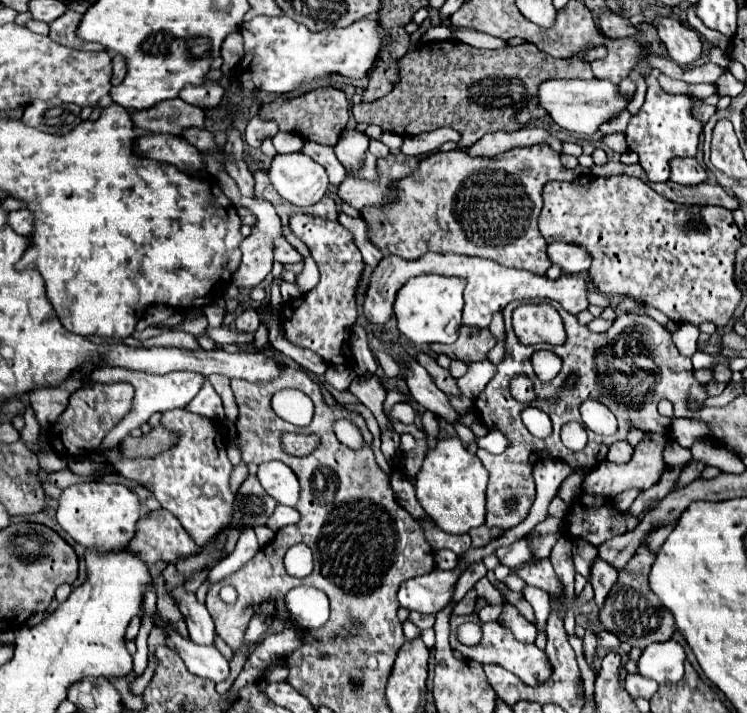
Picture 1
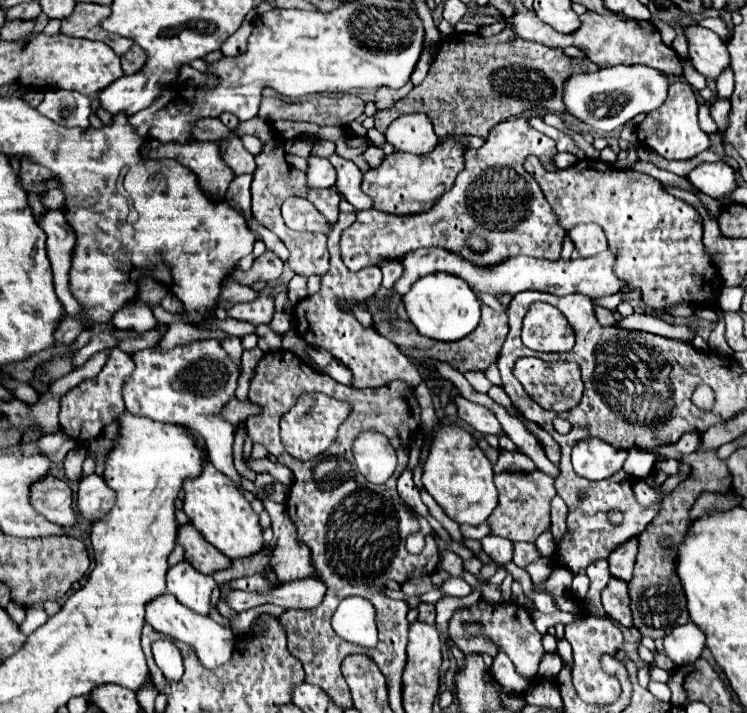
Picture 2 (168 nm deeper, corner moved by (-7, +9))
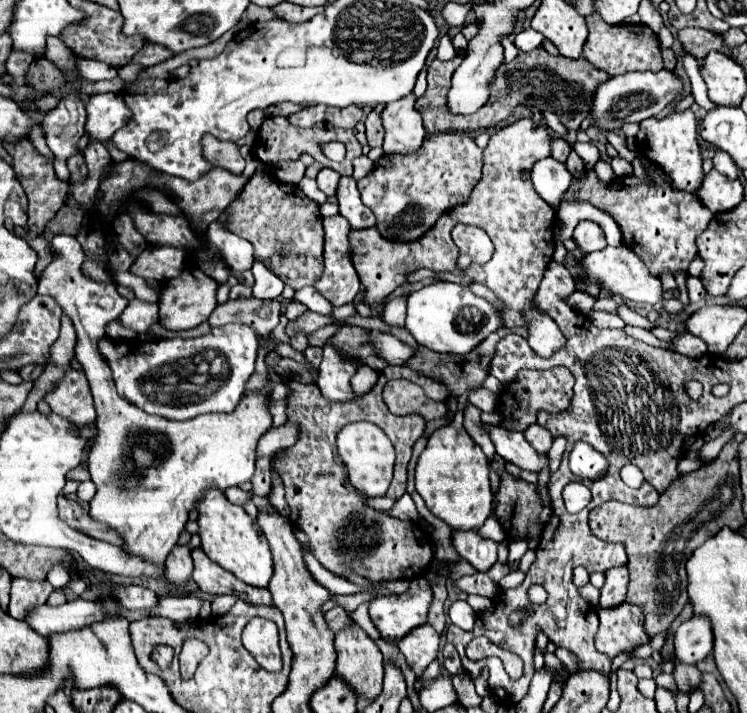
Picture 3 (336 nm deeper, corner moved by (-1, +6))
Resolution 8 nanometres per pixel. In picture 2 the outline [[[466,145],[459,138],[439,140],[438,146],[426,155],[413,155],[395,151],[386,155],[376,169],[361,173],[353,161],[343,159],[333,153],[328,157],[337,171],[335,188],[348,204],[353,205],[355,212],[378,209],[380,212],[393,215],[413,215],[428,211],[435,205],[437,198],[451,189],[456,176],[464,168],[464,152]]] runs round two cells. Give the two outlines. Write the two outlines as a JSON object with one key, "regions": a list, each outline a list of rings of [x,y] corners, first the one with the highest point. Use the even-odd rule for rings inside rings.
{"regions":[[[[459,138],[439,140],[438,146],[426,155],[395,151],[386,155],[376,169],[363,173],[362,192],[373,202],[373,209],[393,215],[413,215],[428,211],[437,198],[451,189],[456,176],[464,168],[466,145]]],[[[336,153],[327,159],[337,171],[335,188],[341,198],[353,205],[355,212],[372,209],[373,202],[362,192],[363,173],[360,172],[360,168],[353,161],[343,159]]]]}

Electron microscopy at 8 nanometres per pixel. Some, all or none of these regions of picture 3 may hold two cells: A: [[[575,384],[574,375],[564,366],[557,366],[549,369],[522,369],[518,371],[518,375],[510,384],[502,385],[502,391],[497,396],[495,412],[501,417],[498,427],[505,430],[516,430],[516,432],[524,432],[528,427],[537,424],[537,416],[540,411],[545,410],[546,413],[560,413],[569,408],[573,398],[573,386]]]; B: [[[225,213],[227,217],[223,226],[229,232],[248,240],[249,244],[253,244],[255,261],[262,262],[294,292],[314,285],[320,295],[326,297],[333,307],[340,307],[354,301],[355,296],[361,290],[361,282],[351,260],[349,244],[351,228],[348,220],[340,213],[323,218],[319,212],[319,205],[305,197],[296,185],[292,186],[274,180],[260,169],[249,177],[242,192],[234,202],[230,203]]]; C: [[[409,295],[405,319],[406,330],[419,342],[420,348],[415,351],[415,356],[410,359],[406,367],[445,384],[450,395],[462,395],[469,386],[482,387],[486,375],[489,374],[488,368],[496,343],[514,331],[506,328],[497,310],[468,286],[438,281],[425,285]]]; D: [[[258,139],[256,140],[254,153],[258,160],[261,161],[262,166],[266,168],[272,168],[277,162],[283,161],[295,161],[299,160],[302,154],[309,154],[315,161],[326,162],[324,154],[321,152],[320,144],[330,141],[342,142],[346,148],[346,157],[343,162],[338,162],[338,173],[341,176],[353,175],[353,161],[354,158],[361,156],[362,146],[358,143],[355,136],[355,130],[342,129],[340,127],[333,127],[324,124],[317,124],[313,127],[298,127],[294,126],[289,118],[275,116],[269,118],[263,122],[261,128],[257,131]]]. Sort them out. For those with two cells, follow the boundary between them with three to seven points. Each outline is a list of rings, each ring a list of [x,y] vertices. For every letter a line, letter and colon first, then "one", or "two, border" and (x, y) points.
A: one
B: two, border (323, 218), (323, 269), (313, 282), (314, 284)
C: two, border (505, 327), (491, 332), (475, 348), (462, 354), (442, 353), (420, 346)
D: one

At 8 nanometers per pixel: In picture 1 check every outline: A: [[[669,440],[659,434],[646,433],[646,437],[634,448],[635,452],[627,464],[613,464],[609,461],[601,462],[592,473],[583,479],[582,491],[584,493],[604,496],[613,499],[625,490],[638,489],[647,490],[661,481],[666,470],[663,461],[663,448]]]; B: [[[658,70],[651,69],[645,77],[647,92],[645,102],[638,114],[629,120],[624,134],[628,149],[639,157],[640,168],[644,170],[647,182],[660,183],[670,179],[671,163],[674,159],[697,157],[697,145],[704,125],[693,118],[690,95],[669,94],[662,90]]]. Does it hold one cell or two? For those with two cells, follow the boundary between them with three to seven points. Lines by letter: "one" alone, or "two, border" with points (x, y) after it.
A: one
B: one

